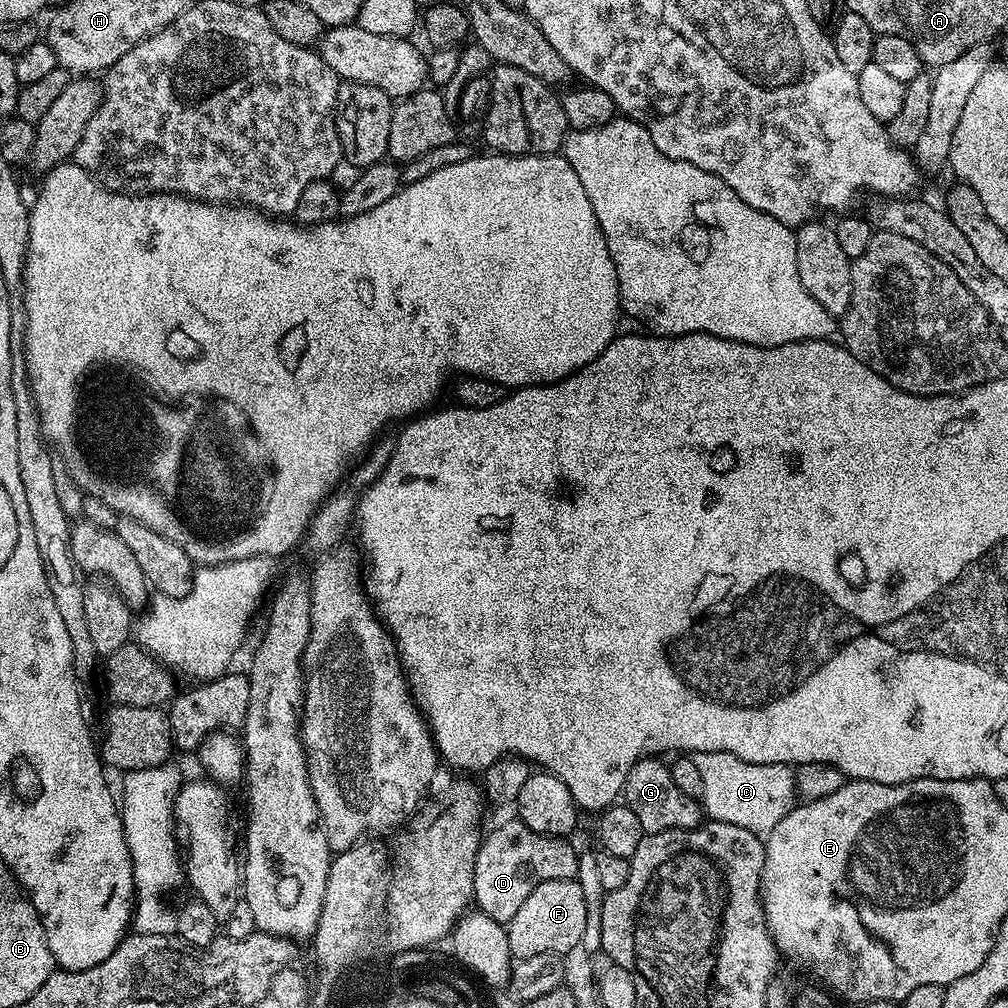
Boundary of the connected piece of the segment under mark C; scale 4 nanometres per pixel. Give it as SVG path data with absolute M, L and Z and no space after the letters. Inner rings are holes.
M694 752L691 753L694 766L698 766L698 775L702 778L702 794L698 797L702 812L708 820L730 822L730 826L742 826L758 837L772 832L782 818L795 808L797 797L797 773L786 764L755 764L746 762L729 752Z

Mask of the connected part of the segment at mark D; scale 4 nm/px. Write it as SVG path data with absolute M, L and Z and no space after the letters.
M519 818L511 819L481 839L472 883L475 907L503 926L514 918L514 914L518 914L518 906L522 906L522 902L526 902L526 898L542 882L575 880L581 875L580 860L567 839L543 836L530 830Z

